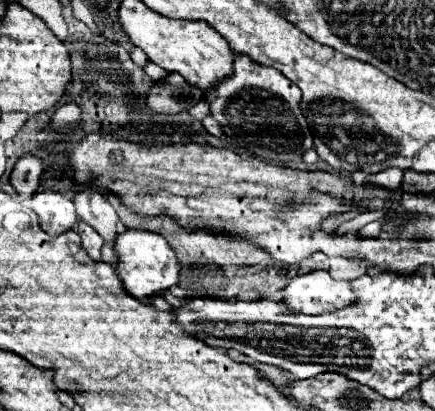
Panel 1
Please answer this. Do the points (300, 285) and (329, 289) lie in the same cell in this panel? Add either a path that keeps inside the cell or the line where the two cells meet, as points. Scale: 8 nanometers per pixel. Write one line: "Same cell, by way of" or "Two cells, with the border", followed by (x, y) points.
Same cell, by way of (299, 289)

